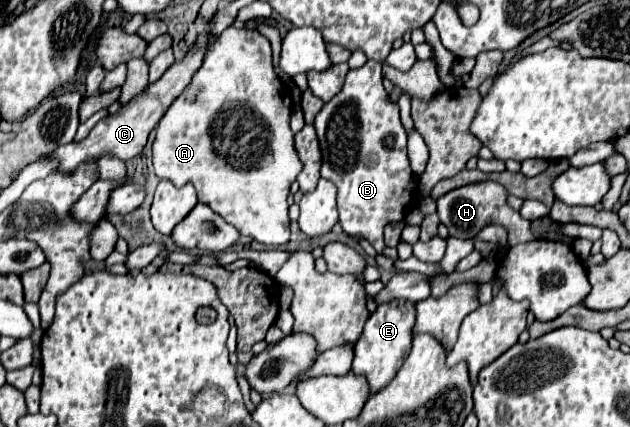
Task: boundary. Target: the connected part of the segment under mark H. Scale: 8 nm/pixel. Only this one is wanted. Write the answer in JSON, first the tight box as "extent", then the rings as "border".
{"extent":[436,183,571,245],"border":[[[476,183],[476,185],[460,187],[460,189],[454,189],[454,191],[446,193],[446,195],[442,195],[436,201],[436,205],[438,205],[438,215],[440,215],[442,225],[446,225],[450,237],[456,237],[456,239],[476,239],[478,233],[484,227],[488,227],[488,225],[502,225],[502,227],[508,229],[510,245],[518,245],[518,243],[540,239],[559,241],[567,245],[571,244],[566,239],[532,233],[530,221],[524,221],[518,211],[514,211],[512,207],[508,207],[506,199],[508,199],[508,191],[502,185],[498,185],[498,183]]]}

